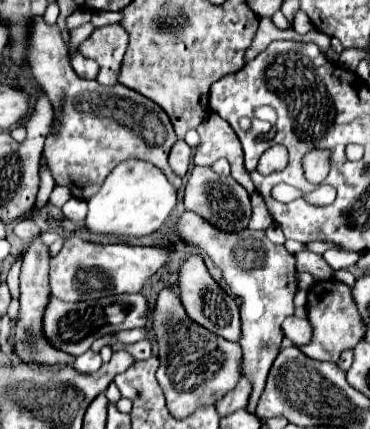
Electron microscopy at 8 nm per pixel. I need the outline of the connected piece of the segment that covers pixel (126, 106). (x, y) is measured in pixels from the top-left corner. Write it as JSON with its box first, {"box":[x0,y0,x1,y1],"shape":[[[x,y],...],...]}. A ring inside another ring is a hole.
{"box":[27,16,181,200],"shape":[[[43,16],[31,18],[29,22],[27,56],[33,76],[43,86],[51,104],[57,106],[59,96],[65,96],[61,126],[55,134],[47,136],[43,150],[55,184],[67,186],[79,200],[89,200],[119,162],[141,158],[153,162],[175,186],[181,186],[181,180],[177,180],[179,176],[167,162],[169,150],[177,142],[177,136],[161,106],[123,84],[101,88],[97,80],[79,78],[69,64],[69,52],[61,38],[61,28],[57,24],[47,24]]]}

